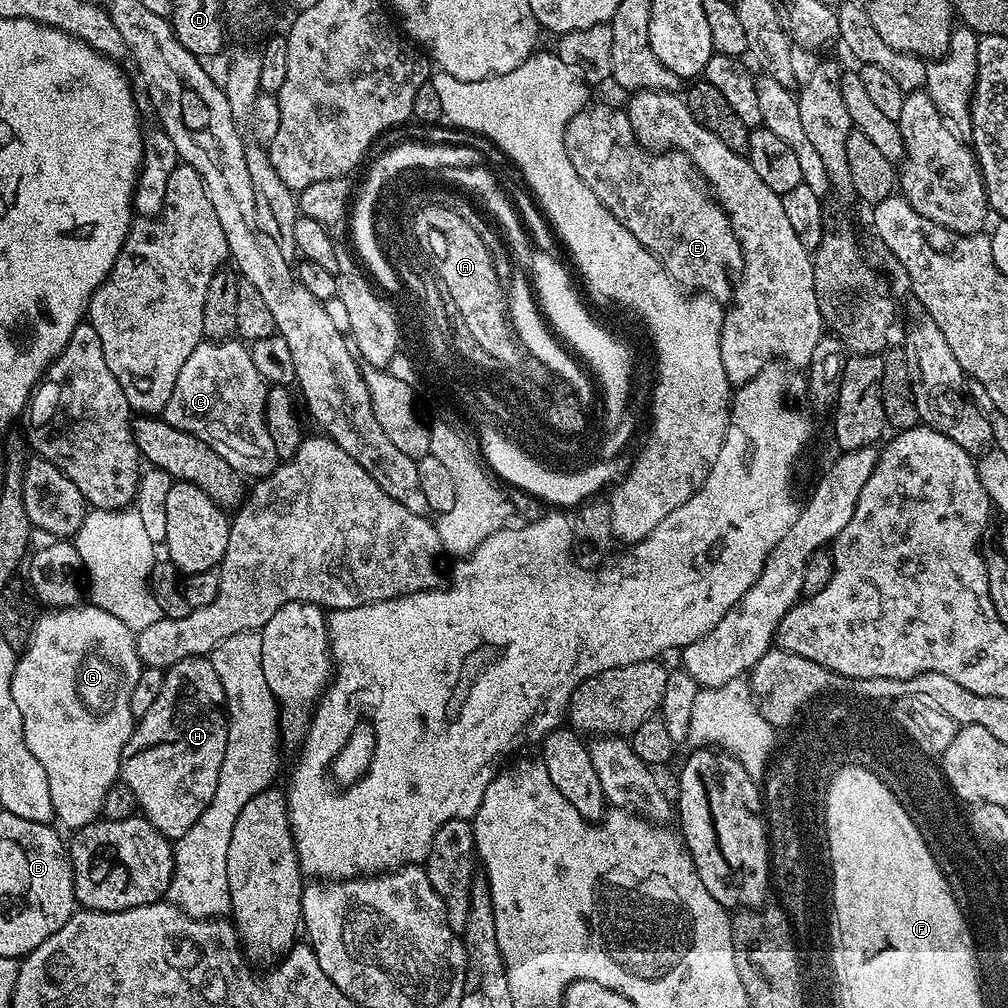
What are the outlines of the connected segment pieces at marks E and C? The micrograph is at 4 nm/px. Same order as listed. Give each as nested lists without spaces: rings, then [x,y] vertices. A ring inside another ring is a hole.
[[[595,102],[574,114],[564,135],[564,145],[568,148],[568,156],[574,162],[574,170],[578,170],[582,182],[594,190],[606,210],[610,210],[610,214],[614,214],[614,218],[618,218],[618,222],[622,222],[626,230],[638,238],[640,245],[656,256],[677,284],[685,289],[703,290],[721,302],[729,299],[728,271],[741,267],[740,243],[724,207],[714,199],[709,185],[705,184],[704,177],[692,165],[686,153],[645,148],[634,134],[630,118],[623,107],[611,108],[608,104]]]
[[[239,339],[222,340],[219,342],[201,342],[186,358],[182,370],[178,370],[178,378],[174,382],[174,390],[170,394],[170,402],[166,402],[162,418],[170,426],[178,430],[186,430],[202,442],[206,442],[232,467],[232,471],[245,477],[263,478],[271,476],[275,470],[278,457],[272,431],[268,429],[266,420],[266,402],[269,385],[258,372],[249,352],[249,345]]]

